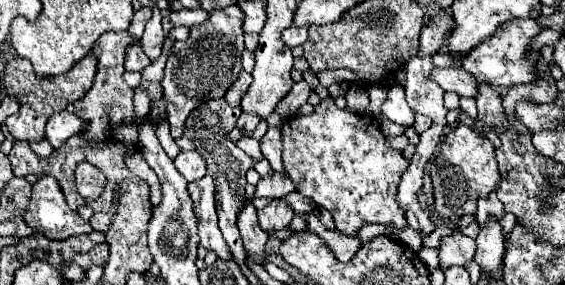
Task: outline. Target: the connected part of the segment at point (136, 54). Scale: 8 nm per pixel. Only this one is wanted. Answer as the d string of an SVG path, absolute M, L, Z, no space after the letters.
M135 42L133 46L129 46L129 54L127 54L127 60L125 60L125 70L129 70L129 72L141 72L149 64L151 64L151 60L145 56L145 52L141 50L139 42Z

